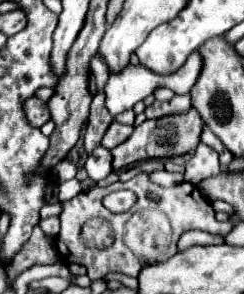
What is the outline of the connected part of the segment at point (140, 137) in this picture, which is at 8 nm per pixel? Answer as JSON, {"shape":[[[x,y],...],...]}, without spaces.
{"shape":[[[191,106],[187,114],[171,114],[169,118],[157,118],[157,120],[145,120],[143,124],[135,126],[135,132],[117,148],[111,150],[113,154],[113,170],[119,172],[131,164],[137,164],[141,160],[151,160],[151,158],[175,158],[175,156],[185,156],[199,146],[199,138],[203,132],[203,118],[199,118],[199,112]]]}

